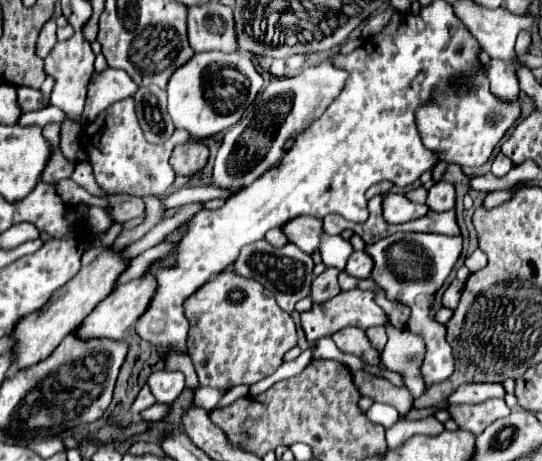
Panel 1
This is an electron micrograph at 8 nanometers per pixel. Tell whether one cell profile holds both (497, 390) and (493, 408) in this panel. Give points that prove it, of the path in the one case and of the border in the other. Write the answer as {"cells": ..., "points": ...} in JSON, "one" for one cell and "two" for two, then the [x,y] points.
{"cells":"two","points":[[449,405],[478,404],[487,401],[488,399],[504,398]]}

